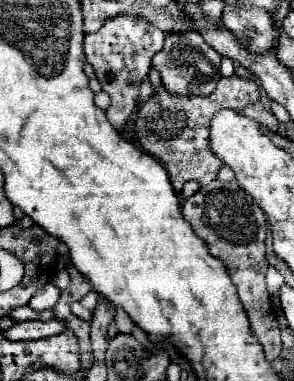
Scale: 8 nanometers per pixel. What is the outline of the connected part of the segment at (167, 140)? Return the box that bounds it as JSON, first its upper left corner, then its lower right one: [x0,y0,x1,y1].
[134,76,260,192]

